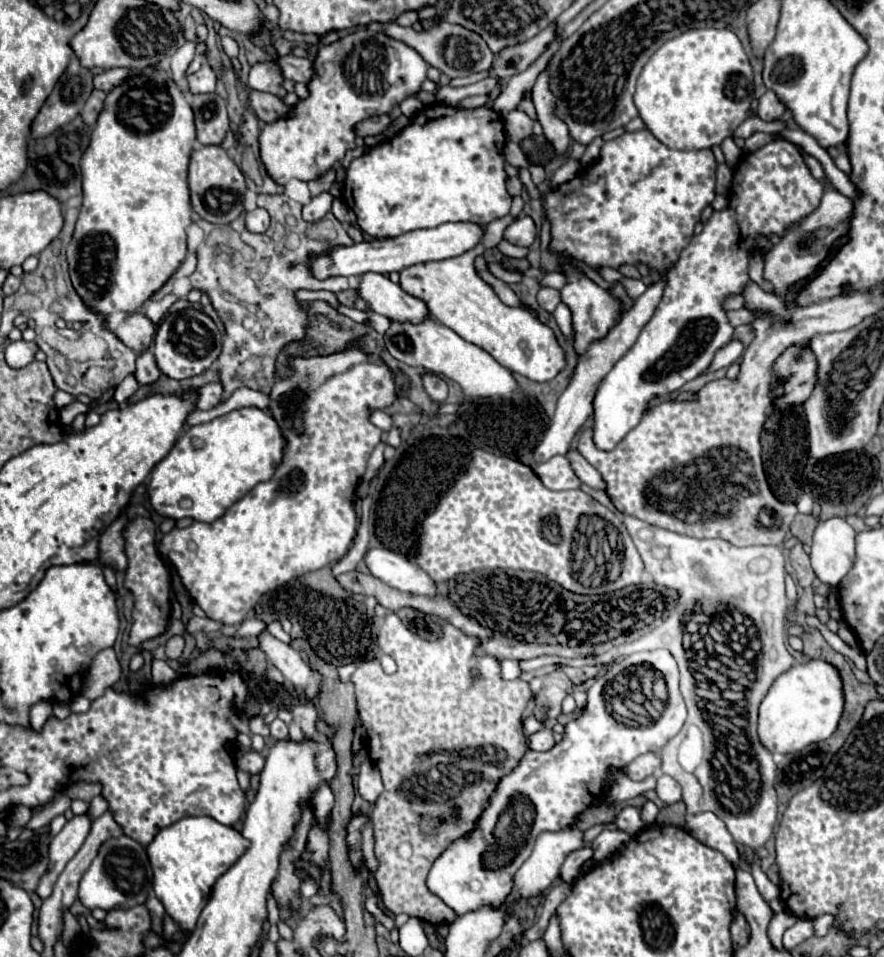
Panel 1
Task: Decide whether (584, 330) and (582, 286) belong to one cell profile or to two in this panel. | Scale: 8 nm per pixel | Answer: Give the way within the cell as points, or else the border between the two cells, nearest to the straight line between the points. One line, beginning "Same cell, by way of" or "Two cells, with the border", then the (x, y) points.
Same cell, by way of (581, 307)

